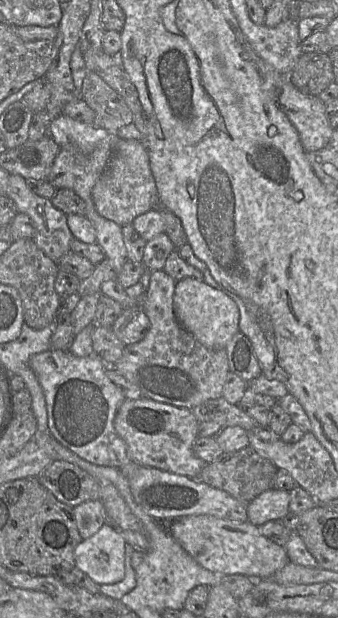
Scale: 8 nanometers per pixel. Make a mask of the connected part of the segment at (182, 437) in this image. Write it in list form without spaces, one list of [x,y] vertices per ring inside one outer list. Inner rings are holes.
[[[149,398],[125,399],[114,420],[117,434],[127,444],[131,462],[189,478],[198,478],[207,463],[196,457],[193,445],[198,438],[199,421],[188,408],[157,402]]]

